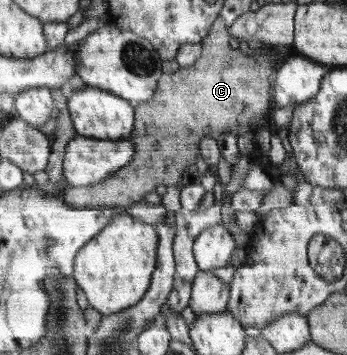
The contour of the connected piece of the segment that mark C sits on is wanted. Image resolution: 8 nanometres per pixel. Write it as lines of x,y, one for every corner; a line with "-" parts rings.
219,16
211,26
209,34
201,42
202,52
198,61
191,66
180,68
174,74
163,74
155,97
136,106
136,124
131,136
133,144
137,146
133,162
101,183
87,187
67,187
63,191
63,196
71,208
129,210
133,204
142,202
147,193
156,193
162,184
166,187
178,185
183,170
197,162
201,154
199,142
203,138
209,136
217,140
224,133
248,133
255,120
259,119
259,123
264,121
274,99
274,96
271,96
271,90
274,90
271,76
276,74
277,66
281,65
283,54
277,48
270,48
271,46
267,45
254,52
254,56
249,56
244,54
243,50
233,50
233,46
229,45
229,37
229,28
224,18

